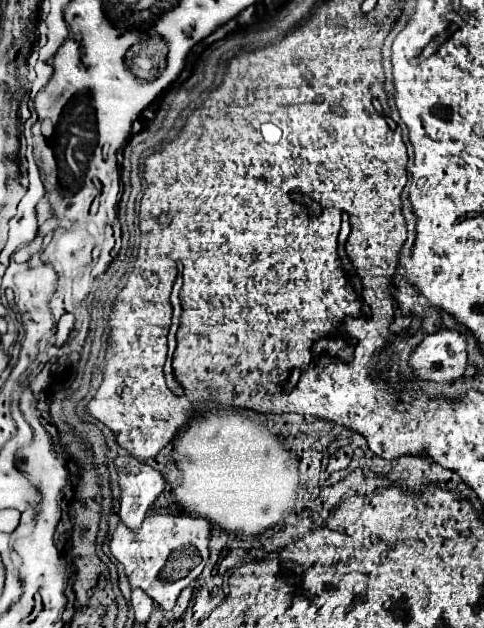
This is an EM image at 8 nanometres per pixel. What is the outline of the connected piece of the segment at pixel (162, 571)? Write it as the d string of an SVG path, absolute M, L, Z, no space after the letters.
M156 513L146 517L138 529L130 529L118 521L110 539L110 551L112 557L124 565L130 587L146 591L154 605L170 611L182 589L194 581L208 563L208 541L210 523L206 519Z

